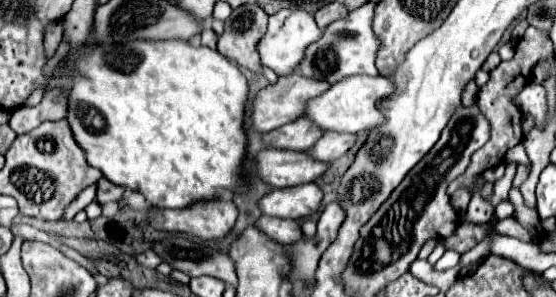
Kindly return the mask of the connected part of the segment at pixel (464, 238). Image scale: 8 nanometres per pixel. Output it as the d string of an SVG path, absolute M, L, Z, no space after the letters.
M459 224L455 234L445 238L445 246L451 250L457 250L459 254L465 254L467 250L471 250L477 242L481 242L485 238L485 230L479 224Z

